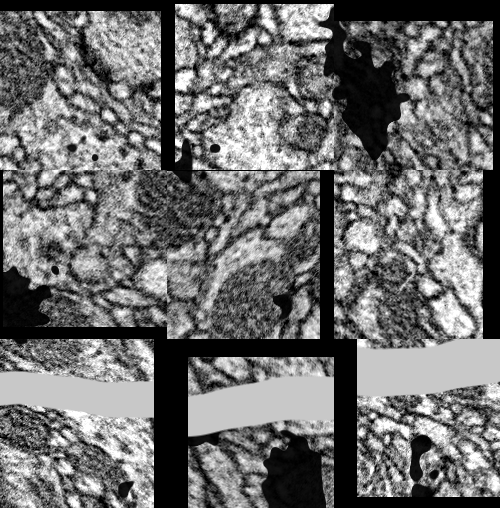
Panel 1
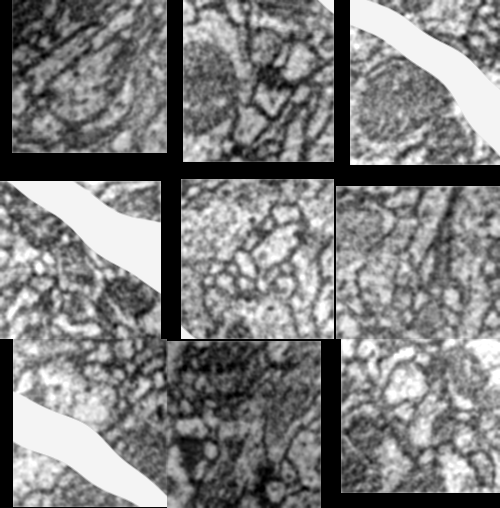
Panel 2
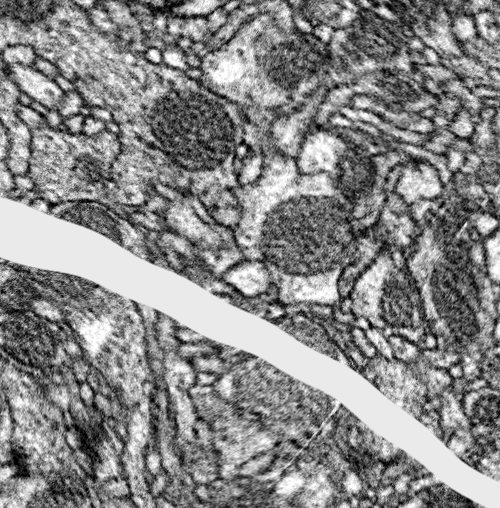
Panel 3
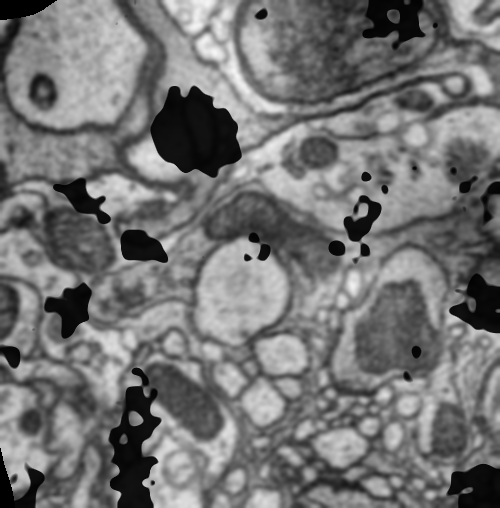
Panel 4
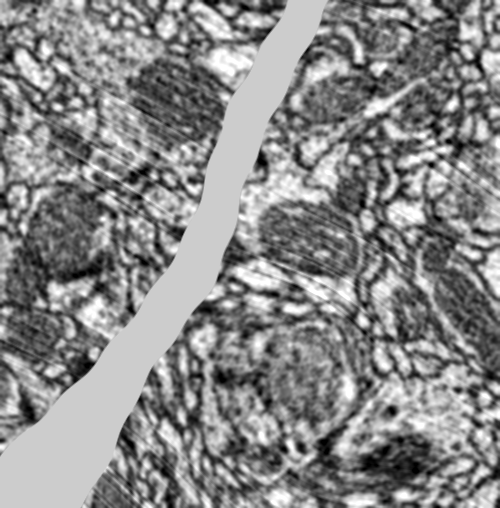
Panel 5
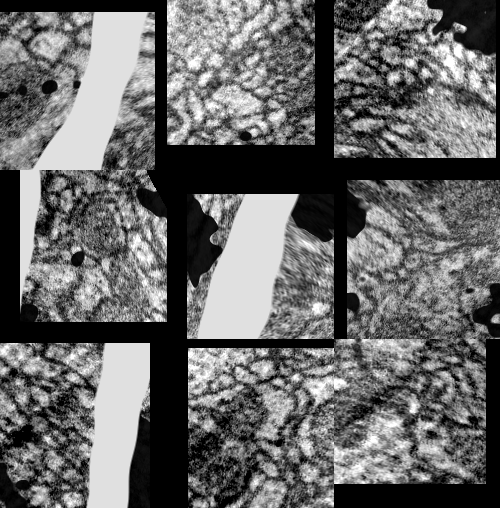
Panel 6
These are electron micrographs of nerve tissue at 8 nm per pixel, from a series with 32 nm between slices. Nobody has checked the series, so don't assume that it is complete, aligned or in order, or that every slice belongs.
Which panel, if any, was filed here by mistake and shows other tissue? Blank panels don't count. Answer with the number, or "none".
4

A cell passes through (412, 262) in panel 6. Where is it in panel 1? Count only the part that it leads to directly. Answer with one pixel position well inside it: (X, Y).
(32, 251)

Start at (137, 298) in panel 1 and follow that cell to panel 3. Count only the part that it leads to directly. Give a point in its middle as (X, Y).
(150, 221)

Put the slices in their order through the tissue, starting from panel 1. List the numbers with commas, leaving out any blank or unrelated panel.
1, 2, 3, 5, 6

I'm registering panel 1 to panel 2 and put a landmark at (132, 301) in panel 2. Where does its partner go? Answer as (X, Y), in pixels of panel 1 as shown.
(304, 139)

